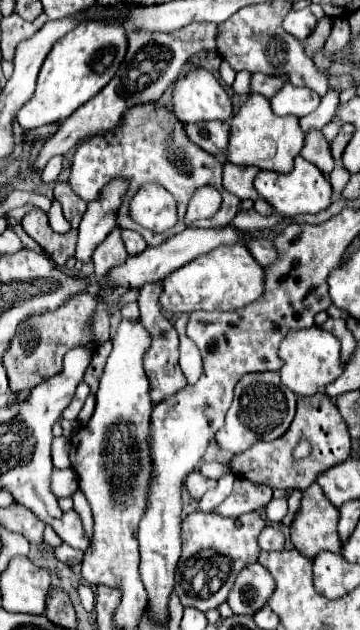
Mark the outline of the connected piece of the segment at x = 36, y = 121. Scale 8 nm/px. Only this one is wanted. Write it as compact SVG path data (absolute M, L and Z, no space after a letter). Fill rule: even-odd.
M101 21L79 23L63 39L59 39L47 55L33 97L21 107L17 121L23 129L37 129L43 125L65 121L83 103L93 99L117 73L127 53L127 33L119 25Z

